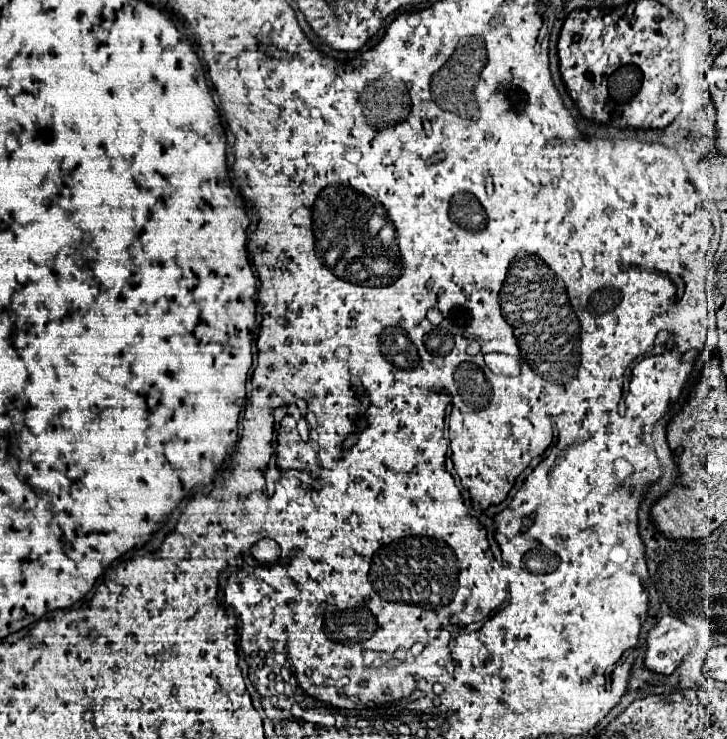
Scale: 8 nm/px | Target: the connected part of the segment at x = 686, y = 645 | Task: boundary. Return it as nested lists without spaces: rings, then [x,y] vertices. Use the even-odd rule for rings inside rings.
[[[661,617],[647,635],[643,663],[653,673],[671,675],[693,645],[695,629],[677,617]]]

